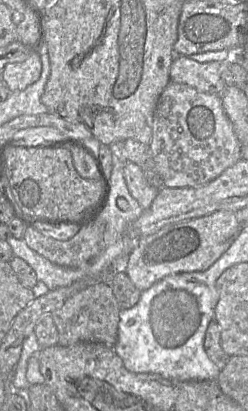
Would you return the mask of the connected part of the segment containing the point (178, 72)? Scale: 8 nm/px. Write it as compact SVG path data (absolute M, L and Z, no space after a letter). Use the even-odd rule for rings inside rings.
M176 55L170 67L170 80L186 84L208 94L218 94L227 87L221 77L226 61L196 62Z

